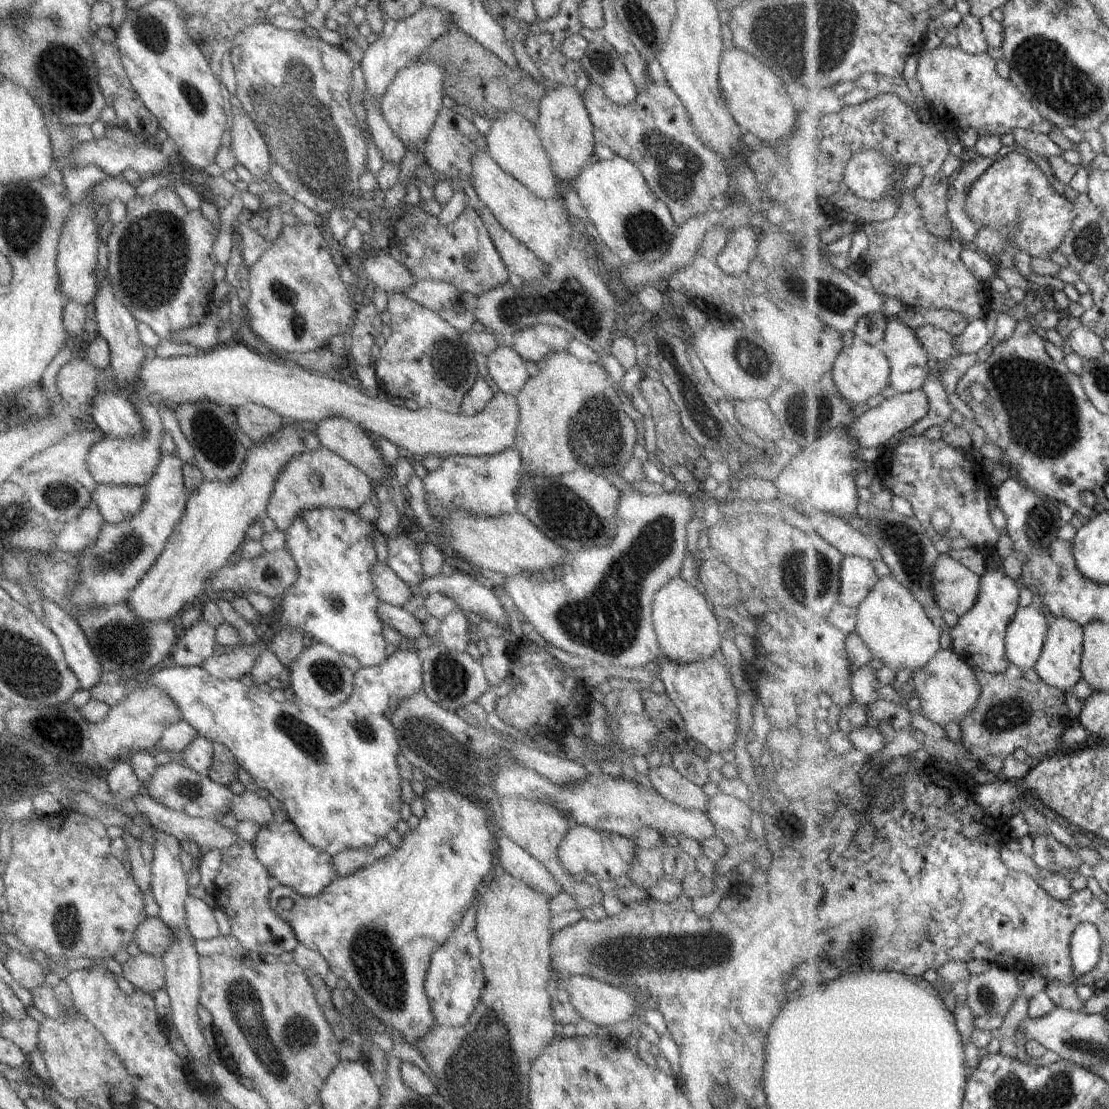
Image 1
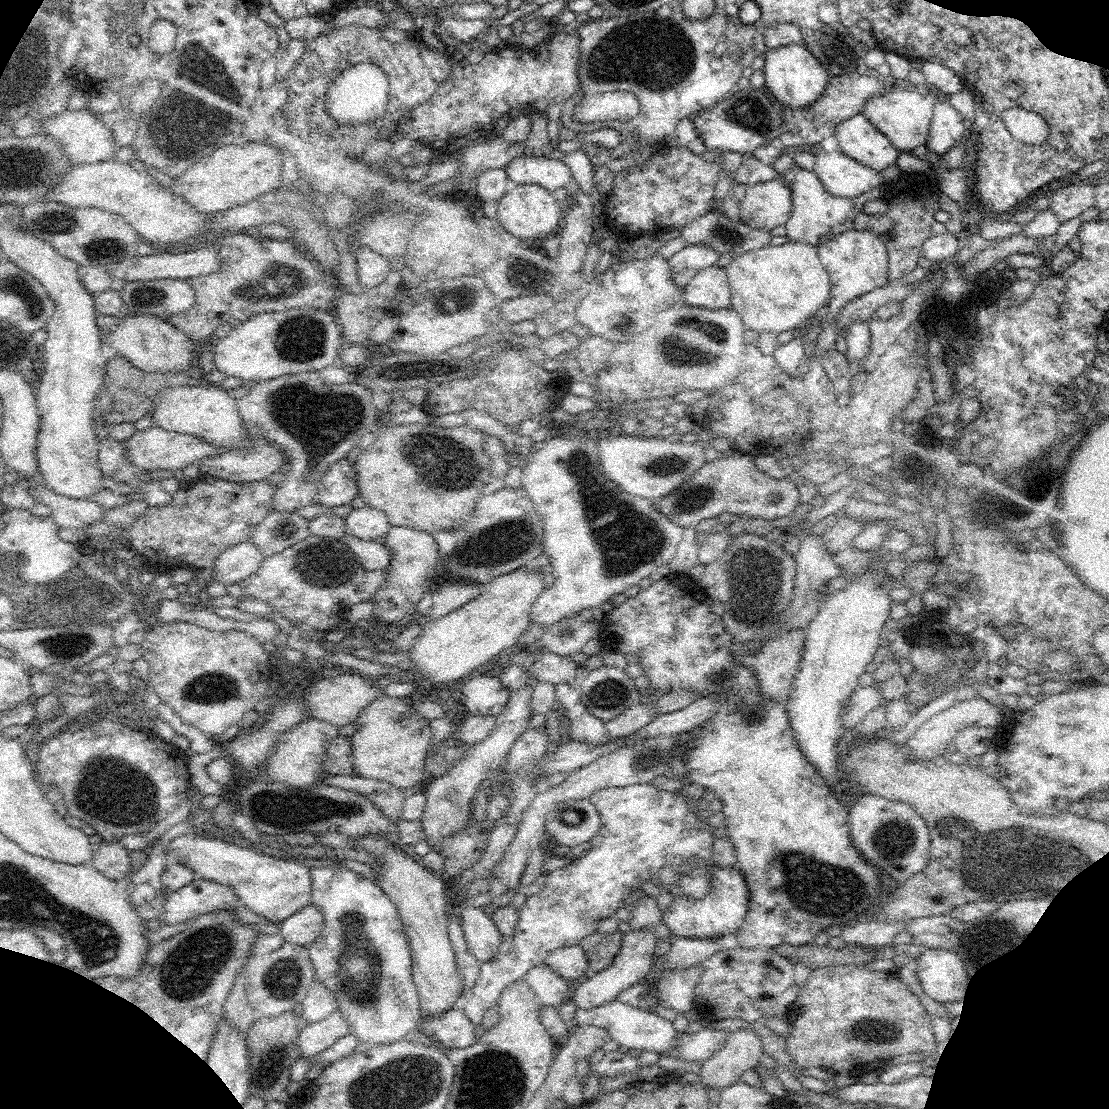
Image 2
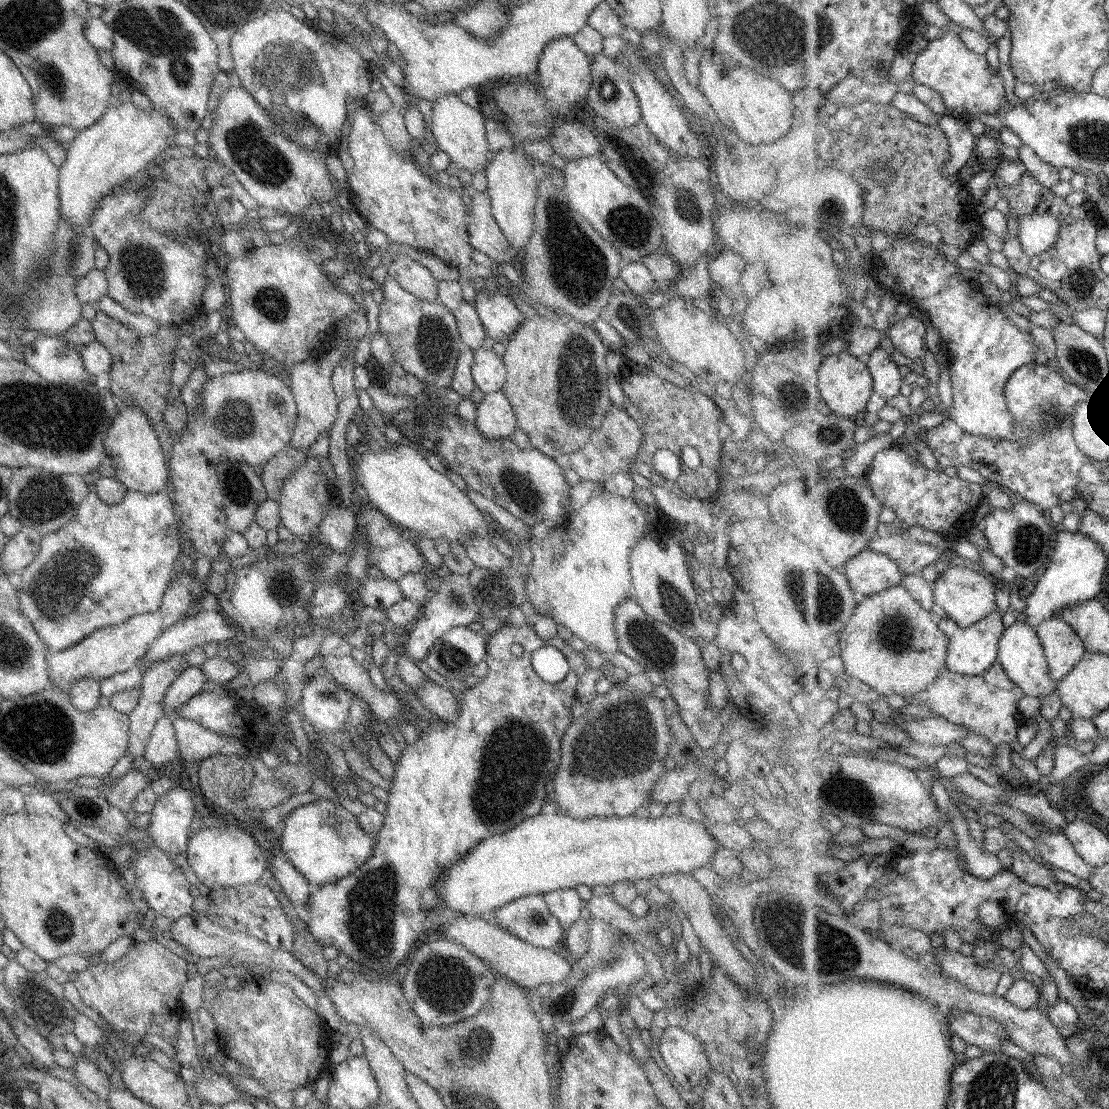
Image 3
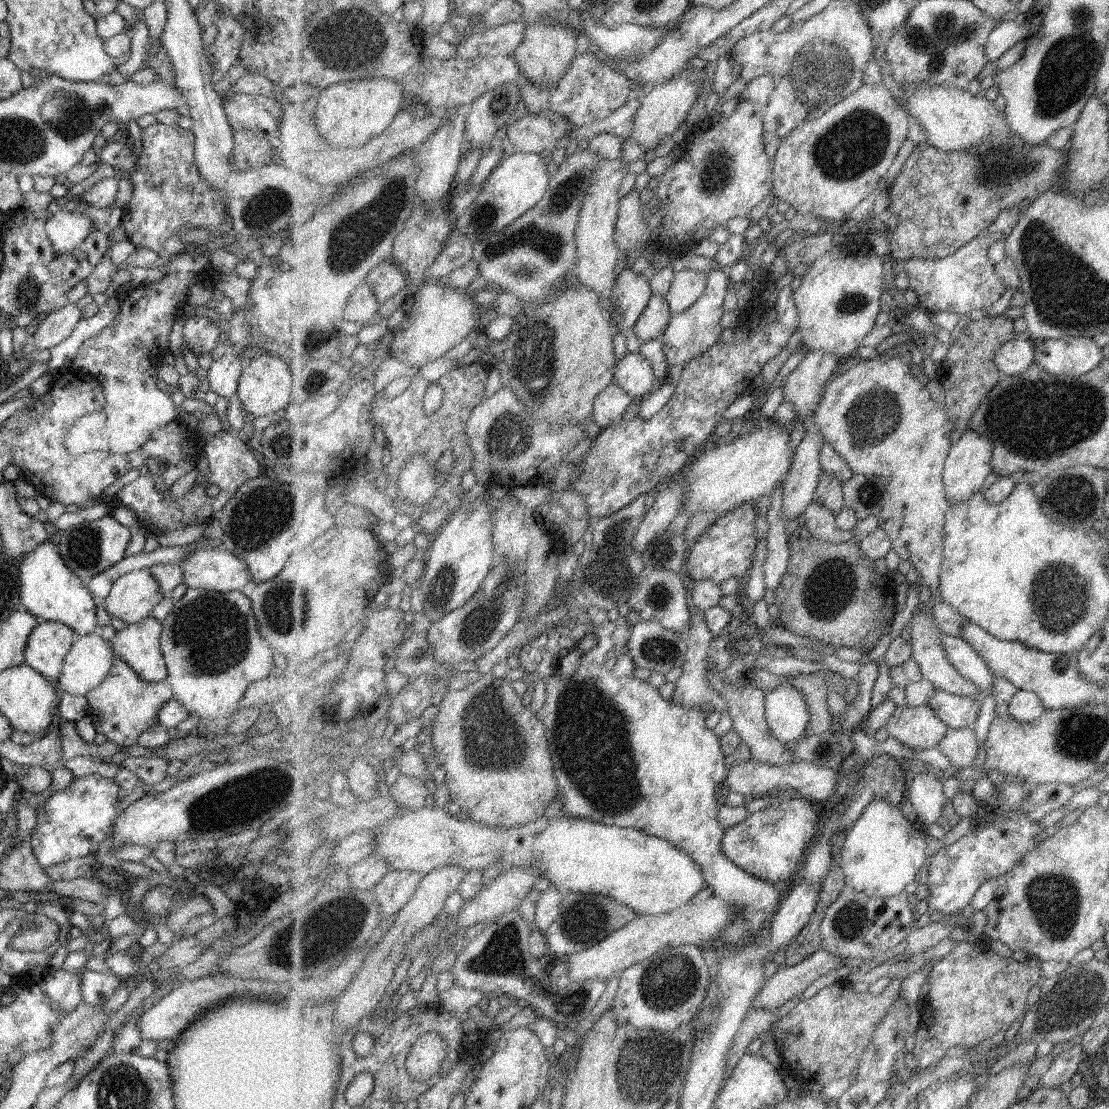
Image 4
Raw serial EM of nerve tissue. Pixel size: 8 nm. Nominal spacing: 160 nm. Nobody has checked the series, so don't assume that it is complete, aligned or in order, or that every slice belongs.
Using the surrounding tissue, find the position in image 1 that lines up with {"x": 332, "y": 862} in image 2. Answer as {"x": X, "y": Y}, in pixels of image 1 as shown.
{"x": 180, "y": 492}

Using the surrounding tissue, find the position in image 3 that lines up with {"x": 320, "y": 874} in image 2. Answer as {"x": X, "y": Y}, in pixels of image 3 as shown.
{"x": 164, "y": 486}

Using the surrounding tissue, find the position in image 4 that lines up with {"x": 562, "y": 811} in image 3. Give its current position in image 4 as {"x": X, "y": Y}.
{"x": 546, "y": 811}

